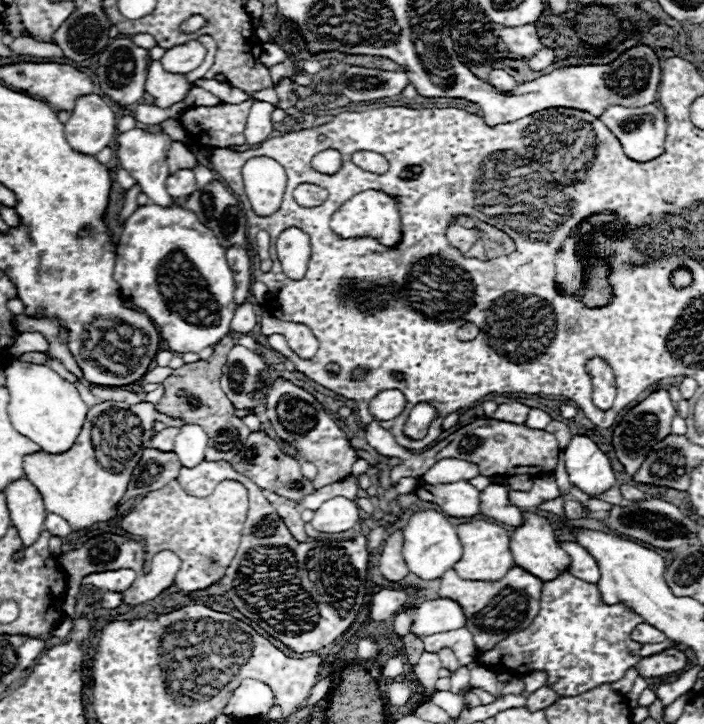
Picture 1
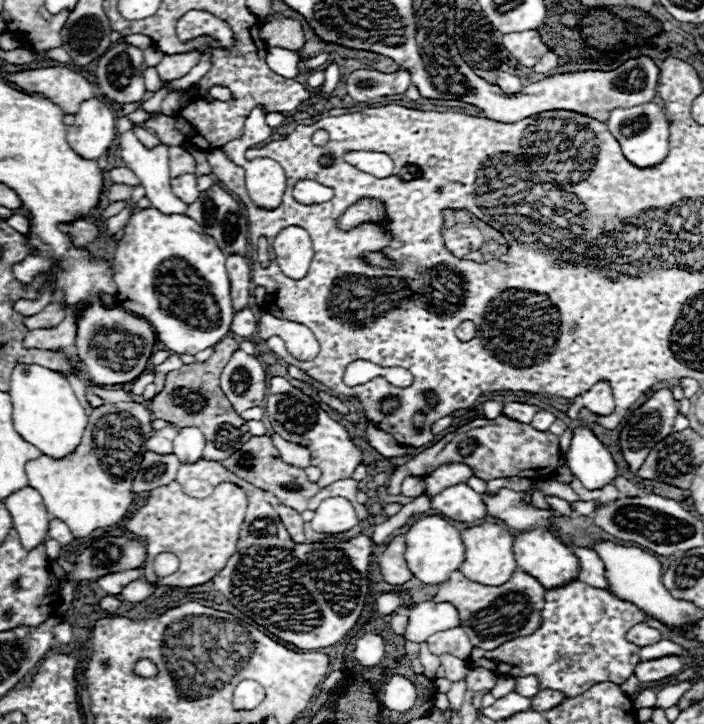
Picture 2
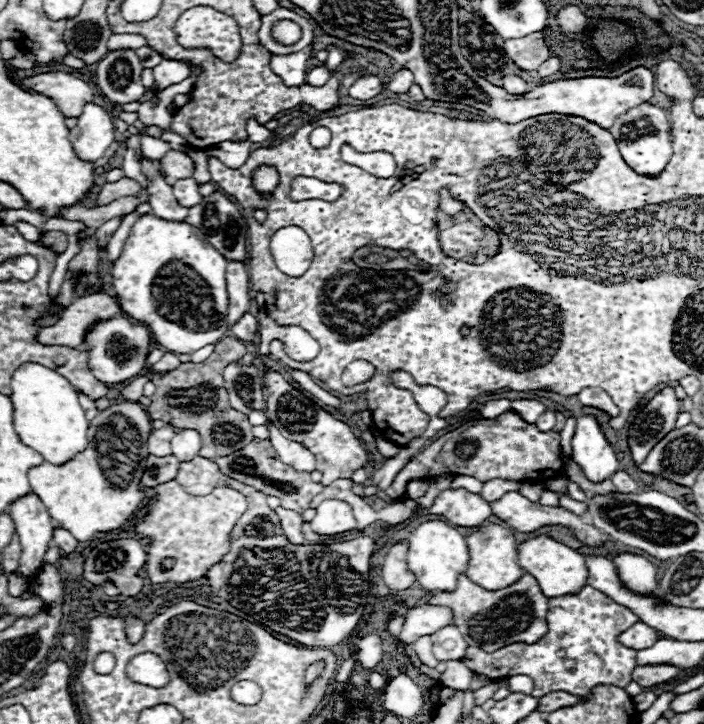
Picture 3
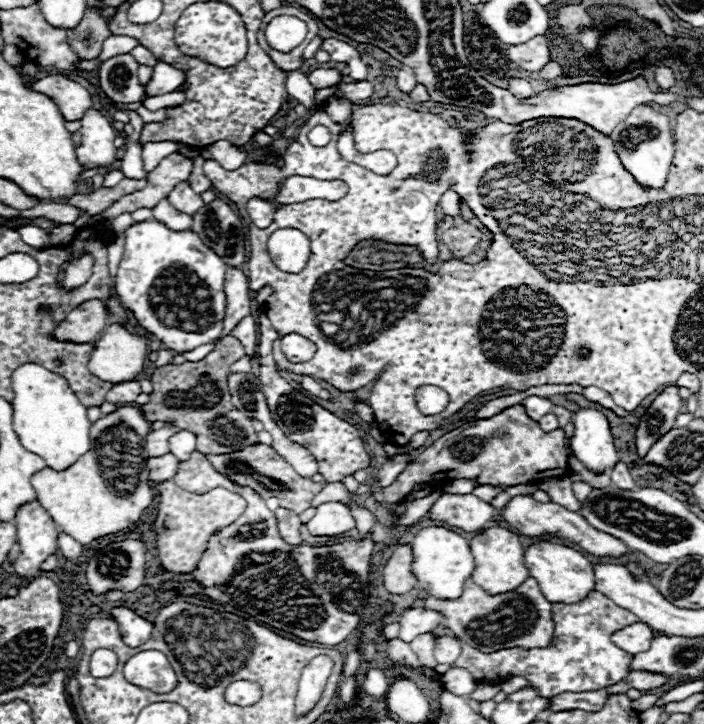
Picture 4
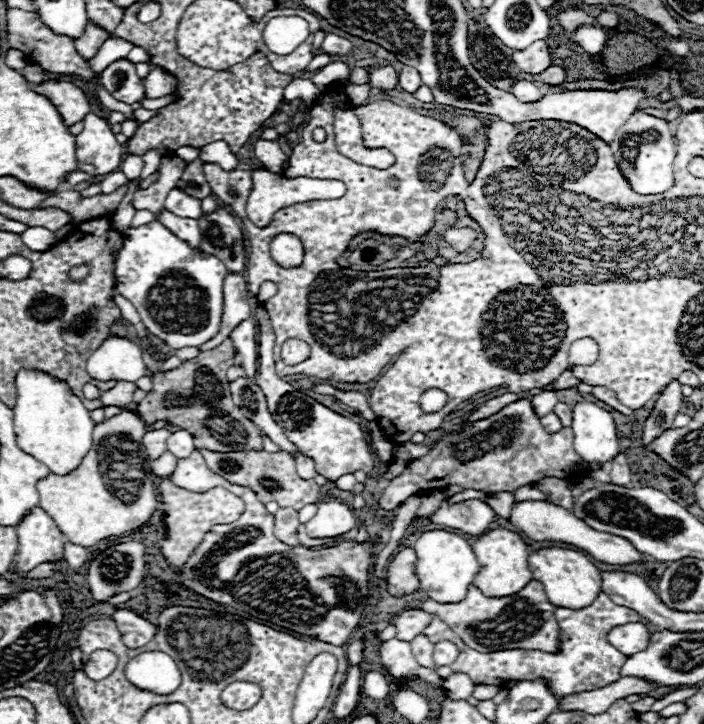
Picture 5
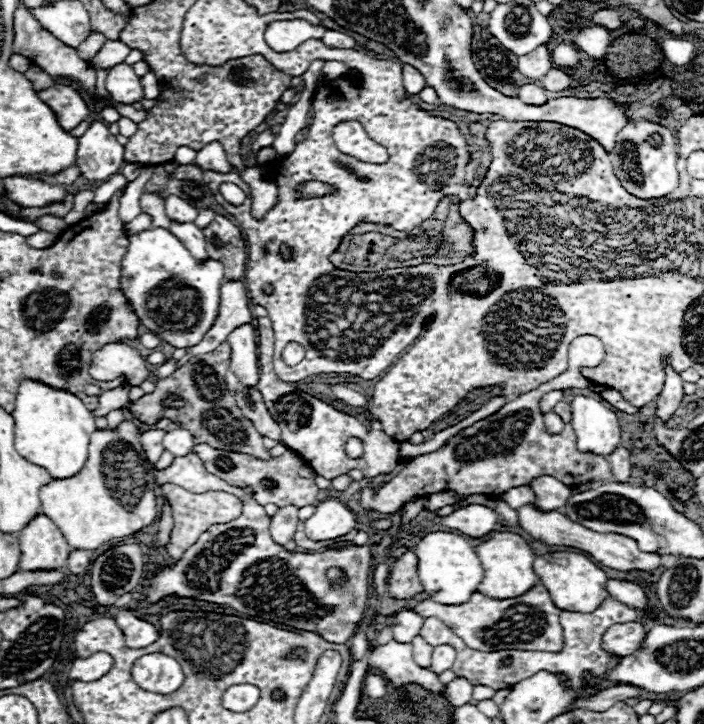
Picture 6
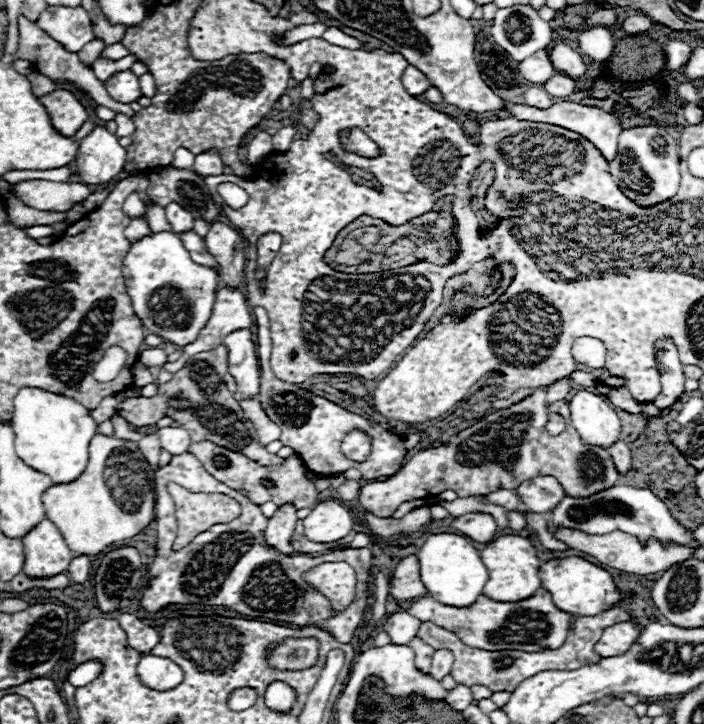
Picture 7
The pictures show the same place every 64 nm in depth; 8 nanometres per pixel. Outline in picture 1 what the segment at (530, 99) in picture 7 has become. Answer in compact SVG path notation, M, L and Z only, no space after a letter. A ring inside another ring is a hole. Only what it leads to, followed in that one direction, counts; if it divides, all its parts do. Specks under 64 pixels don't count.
M494 70L494 72L488 76L488 82L490 82L492 86L504 90L504 92L508 92L508 90L512 92L514 88L518 88L518 82L514 80L514 76L510 76L510 74L502 72L502 70Z

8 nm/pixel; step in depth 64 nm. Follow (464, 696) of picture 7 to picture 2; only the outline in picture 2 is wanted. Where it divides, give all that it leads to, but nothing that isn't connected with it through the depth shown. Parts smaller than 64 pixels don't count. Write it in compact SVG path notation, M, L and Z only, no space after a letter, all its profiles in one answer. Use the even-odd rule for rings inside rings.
M442 656L442 666L446 670L446 680L450 682L458 682L464 680L468 676L468 664L464 660L458 660L456 656Z

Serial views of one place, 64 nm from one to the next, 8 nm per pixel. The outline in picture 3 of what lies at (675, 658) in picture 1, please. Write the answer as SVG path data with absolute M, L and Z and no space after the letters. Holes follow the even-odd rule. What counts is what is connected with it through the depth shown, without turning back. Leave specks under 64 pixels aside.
M636 666L632 672L632 680L640 684L642 688L650 688L662 682L668 682L678 676L678 668L668 668L668 666L658 666L658 668L640 668Z

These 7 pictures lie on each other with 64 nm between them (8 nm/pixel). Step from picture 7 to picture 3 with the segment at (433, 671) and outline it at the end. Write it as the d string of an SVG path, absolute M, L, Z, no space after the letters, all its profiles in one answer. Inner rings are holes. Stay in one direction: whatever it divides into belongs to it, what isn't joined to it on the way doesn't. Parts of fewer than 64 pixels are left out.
M446 626L440 632L432 634L432 642L434 642L434 656L440 662L448 662L448 660L460 660L460 656L464 656L466 650L466 642L462 638L462 634L458 632L458 628L454 626Z

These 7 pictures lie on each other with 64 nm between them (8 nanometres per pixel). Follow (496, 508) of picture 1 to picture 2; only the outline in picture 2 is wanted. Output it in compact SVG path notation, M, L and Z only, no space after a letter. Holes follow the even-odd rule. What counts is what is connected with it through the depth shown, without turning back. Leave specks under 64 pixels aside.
M502 488L496 496L482 494L482 498L490 516L504 520L510 528L516 528L516 530L530 530L530 528L542 526L548 518L562 516L556 510L540 510L532 504L524 504L522 494L508 488Z

